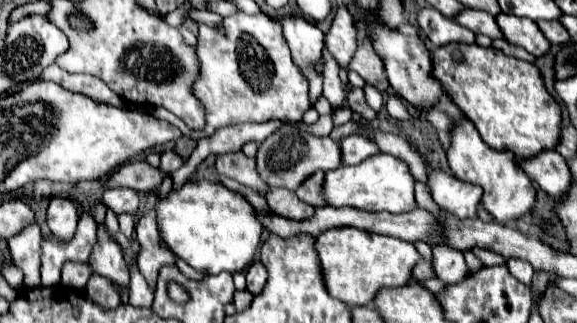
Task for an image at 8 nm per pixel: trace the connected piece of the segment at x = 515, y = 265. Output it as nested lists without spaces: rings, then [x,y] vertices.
[[[510,257],[510,259],[506,261],[506,267],[508,267],[508,271],[510,271],[518,281],[530,285],[532,275],[534,275],[534,269],[530,267],[530,263],[526,263],[524,259],[514,259],[514,257]]]

